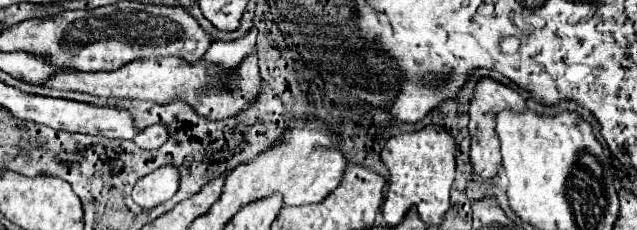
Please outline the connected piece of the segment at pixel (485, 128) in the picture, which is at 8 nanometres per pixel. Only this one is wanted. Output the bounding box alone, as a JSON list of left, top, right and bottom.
[469,79,525,179]

